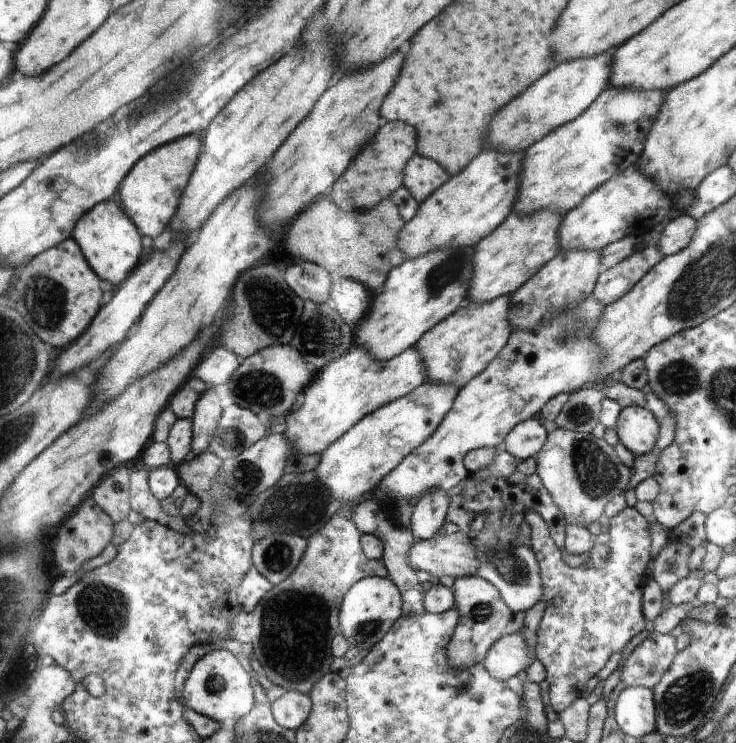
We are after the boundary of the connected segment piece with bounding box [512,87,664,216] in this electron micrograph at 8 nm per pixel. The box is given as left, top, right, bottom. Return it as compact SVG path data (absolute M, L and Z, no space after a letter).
M610 88L580 116L563 127L556 128L534 146L523 152L523 172L520 175L519 196L512 208L518 216L528 216L540 210L554 210L565 216L568 211L578 208L596 188L615 179L619 174L636 166L642 159L647 136L659 116L664 93L660 90L636 90L635 88Z

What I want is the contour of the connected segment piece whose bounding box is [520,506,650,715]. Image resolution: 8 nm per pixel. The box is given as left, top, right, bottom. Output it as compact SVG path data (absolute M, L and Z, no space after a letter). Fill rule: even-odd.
M626 507L618 516L610 519L608 534L608 558L602 568L591 566L580 566L572 568L562 560L562 552L554 541L554 537L548 532L547 521L537 512L525 512L520 520L530 524L531 547L536 556L539 557L540 572L542 573L544 600L546 606L543 617L537 631L537 644L535 647L535 659L540 660L546 670L546 680L550 685L549 694L552 709L558 713L564 712L570 702L562 702L562 680L570 680L572 688L584 688L584 684L590 678L596 678L596 674L606 666L612 654L620 652L627 644L634 640L634 636L646 628L646 620L642 614L642 592L646 586L646 566L650 562L650 534L648 534L648 523L646 518L640 514L635 507ZM560 597L562 605L554 606L553 598Z

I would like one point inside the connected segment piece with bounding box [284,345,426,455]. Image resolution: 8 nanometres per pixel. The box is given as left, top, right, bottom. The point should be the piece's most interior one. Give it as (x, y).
(347, 391)

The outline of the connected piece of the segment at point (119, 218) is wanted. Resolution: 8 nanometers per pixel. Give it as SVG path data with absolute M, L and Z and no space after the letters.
M118 198L94 207L84 218L80 220L75 230L75 239L79 241L92 268L105 280L111 291L119 288L122 282L126 282L132 270L140 264L142 258L142 234L140 228L132 216L124 208Z

